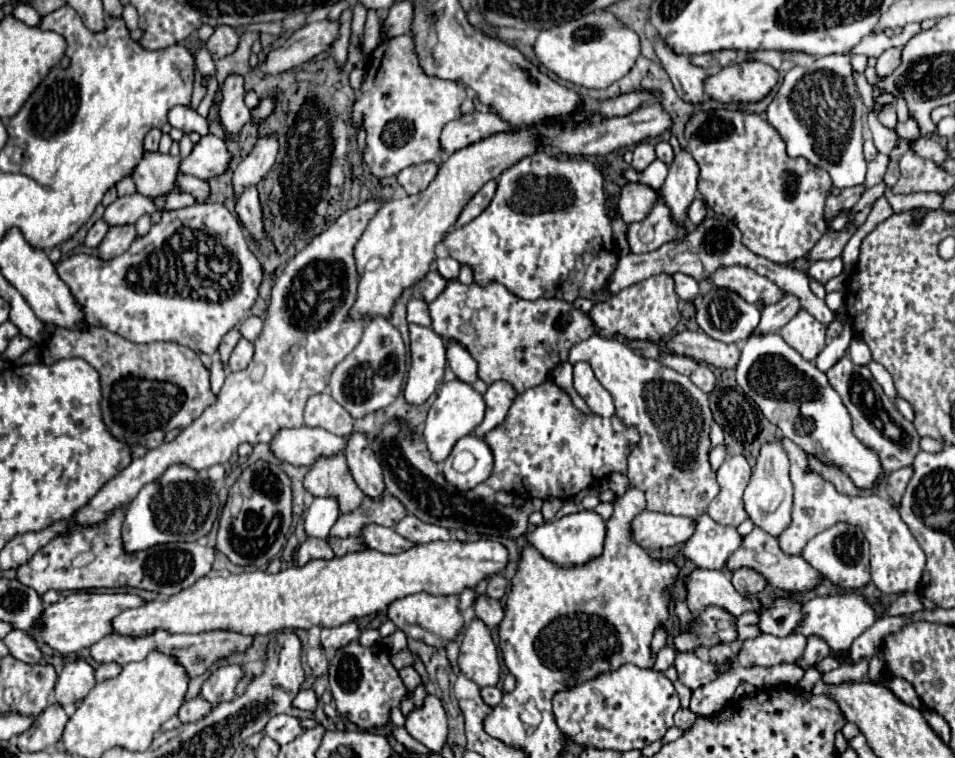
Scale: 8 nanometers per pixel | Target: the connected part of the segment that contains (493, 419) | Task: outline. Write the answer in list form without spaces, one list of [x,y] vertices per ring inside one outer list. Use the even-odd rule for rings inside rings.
[[[493,382],[483,398],[487,404],[487,412],[485,412],[485,420],[475,430],[477,436],[491,432],[493,428],[497,428],[497,424],[501,424],[501,420],[505,420],[509,412],[509,404],[513,404],[517,392],[509,382]]]

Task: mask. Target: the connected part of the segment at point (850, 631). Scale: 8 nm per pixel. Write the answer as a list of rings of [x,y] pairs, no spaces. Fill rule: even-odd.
[[[847,592],[847,594],[835,594],[835,596],[825,596],[825,598],[813,598],[809,600],[803,610],[807,612],[805,620],[799,624],[799,632],[805,636],[821,636],[823,640],[827,640],[827,644],[831,646],[831,650],[847,650],[853,640],[857,636],[861,636],[861,632],[865,632],[867,628],[871,628],[877,620],[875,608],[873,604],[859,592]]]

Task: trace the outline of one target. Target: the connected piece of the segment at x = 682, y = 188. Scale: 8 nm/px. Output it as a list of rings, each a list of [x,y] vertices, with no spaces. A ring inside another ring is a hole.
[[[681,148],[669,166],[669,174],[661,188],[661,200],[671,208],[673,218],[679,222],[687,220],[687,208],[697,194],[697,178],[697,162]]]

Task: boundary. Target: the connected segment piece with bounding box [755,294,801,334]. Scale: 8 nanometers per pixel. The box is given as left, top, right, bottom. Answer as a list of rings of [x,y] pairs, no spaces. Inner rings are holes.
[[[785,294],[781,302],[763,308],[761,322],[755,330],[755,334],[759,334],[759,332],[779,332],[799,310],[801,310],[801,304],[797,304],[797,296]]]

